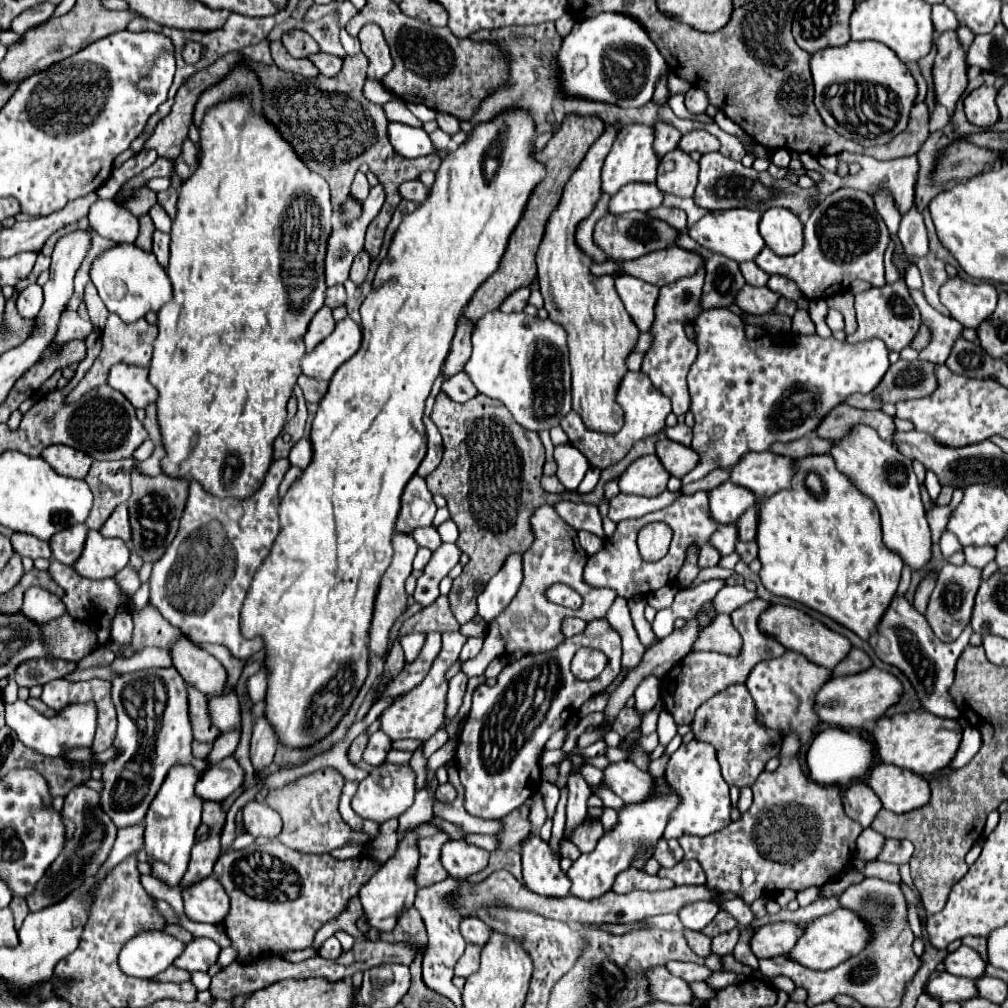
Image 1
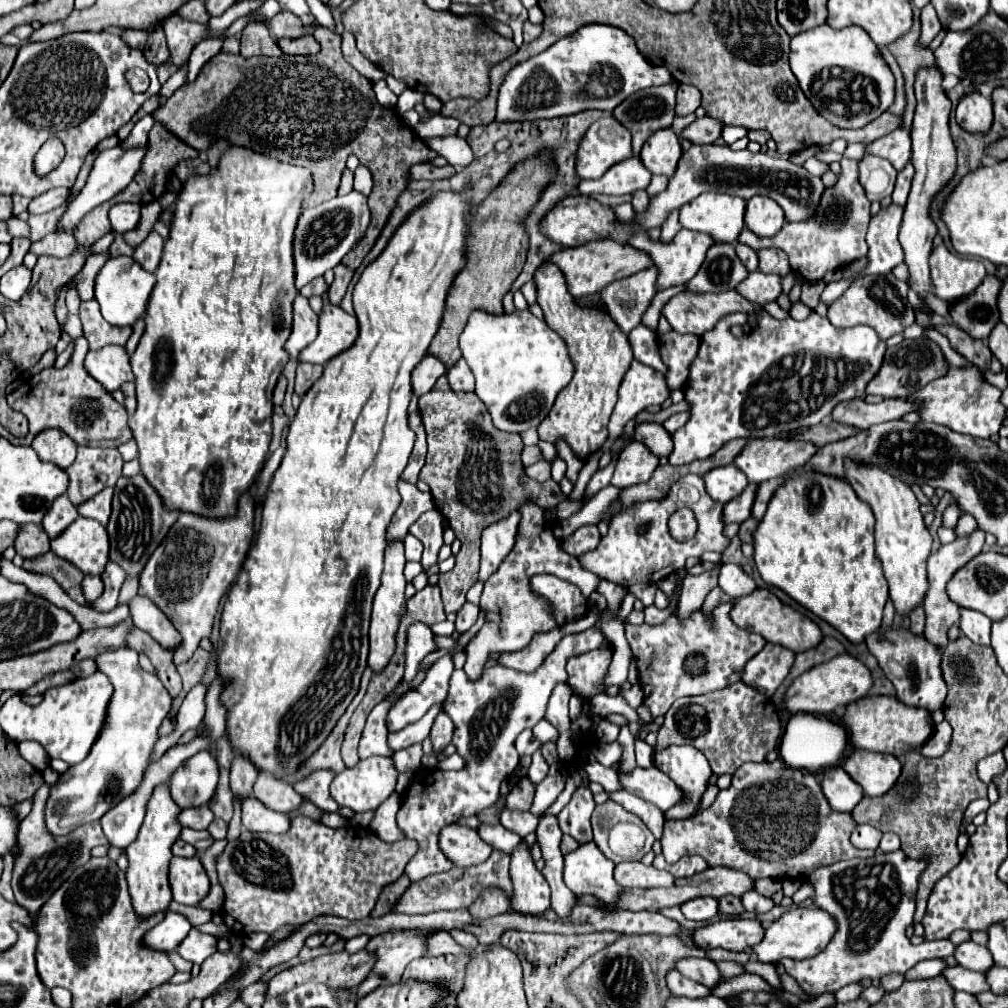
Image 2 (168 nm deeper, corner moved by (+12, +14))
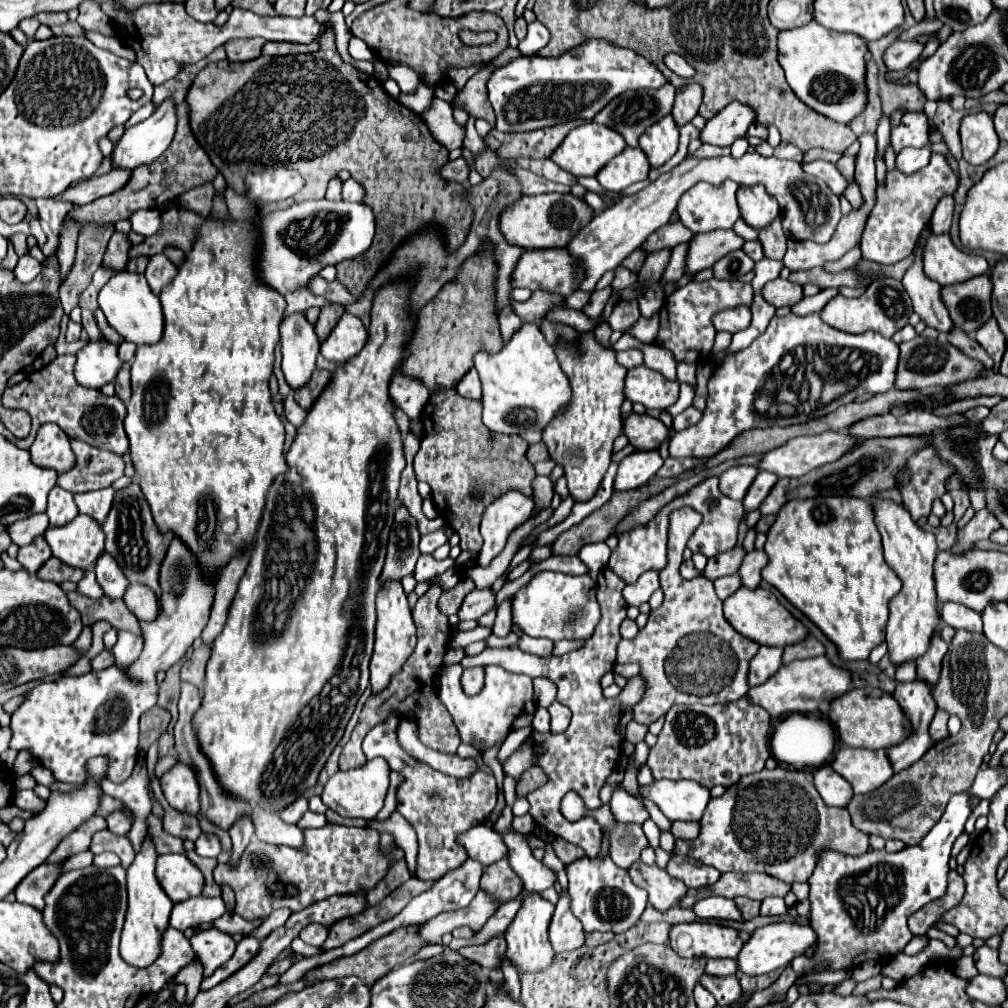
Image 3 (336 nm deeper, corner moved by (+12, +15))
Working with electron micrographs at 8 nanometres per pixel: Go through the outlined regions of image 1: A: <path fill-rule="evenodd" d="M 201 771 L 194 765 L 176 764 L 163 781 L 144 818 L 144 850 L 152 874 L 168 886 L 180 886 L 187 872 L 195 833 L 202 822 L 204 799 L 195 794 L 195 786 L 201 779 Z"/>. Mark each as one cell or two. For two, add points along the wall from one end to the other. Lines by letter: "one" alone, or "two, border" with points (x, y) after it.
A: one

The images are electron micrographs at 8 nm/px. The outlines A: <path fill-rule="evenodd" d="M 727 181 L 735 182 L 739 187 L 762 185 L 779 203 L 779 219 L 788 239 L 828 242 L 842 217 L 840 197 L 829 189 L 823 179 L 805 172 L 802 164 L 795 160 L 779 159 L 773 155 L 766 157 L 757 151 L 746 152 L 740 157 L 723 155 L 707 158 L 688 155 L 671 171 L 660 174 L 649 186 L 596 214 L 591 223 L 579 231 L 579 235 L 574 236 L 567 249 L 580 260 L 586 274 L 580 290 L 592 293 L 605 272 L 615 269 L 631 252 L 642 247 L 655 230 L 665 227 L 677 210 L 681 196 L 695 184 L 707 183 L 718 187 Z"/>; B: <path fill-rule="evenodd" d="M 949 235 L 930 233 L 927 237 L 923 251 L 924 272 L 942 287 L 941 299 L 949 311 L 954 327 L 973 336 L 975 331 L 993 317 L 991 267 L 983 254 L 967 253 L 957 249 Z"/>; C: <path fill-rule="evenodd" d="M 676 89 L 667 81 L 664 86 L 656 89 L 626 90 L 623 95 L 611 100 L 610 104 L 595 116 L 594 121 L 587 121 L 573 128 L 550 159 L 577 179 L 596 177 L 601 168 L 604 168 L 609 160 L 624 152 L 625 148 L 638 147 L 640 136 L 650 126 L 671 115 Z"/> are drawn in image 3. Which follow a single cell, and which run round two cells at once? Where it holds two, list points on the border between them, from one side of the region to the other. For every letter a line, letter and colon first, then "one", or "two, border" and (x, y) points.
A: one
B: two, border (989, 274), (982, 273), (964, 282), (942, 287)
C: two, border (594, 121), (612, 127), (622, 136), (628, 146)

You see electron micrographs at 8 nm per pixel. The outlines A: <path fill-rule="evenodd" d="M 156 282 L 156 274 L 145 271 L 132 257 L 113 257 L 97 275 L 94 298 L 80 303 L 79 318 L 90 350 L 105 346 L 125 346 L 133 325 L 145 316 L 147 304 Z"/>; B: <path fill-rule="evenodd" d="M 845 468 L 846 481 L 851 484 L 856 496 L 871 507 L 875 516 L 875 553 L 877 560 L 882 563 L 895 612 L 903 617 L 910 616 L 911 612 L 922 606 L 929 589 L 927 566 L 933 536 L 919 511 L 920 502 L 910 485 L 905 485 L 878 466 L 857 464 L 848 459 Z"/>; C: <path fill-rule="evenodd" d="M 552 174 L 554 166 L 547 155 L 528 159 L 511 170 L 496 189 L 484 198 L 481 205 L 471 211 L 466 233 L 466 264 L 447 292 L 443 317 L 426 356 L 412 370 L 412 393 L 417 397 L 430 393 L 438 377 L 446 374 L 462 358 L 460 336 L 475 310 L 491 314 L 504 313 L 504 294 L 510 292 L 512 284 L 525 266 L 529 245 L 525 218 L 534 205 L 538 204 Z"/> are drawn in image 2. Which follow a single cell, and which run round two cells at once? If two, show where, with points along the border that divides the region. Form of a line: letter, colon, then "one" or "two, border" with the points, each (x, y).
A: two, border (94, 297), (98, 303), (100, 314), (108, 322), (118, 326), (132, 327)
B: one
C: two, border (426, 355), (434, 356), (447, 370)

